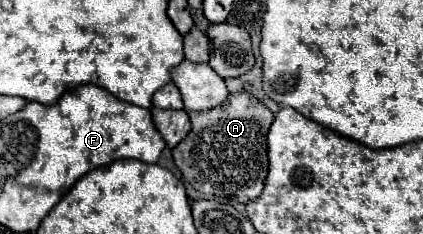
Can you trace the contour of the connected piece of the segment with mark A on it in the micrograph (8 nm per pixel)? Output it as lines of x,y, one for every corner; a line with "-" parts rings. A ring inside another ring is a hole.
233,93
227,103
209,111
193,111
191,133
173,149
173,161
183,177
201,193
217,199
249,203
263,191
267,177
267,133
273,113
249,93

